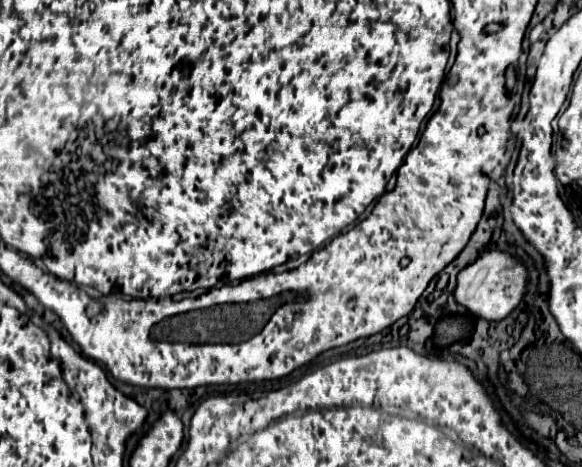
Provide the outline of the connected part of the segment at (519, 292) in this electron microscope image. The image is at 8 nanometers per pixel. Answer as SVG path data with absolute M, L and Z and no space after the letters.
M490 249L458 273L454 299L458 305L466 307L474 317L486 321L502 321L520 305L526 289L528 289L526 265L506 251Z

